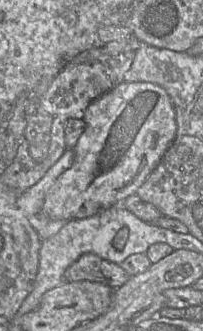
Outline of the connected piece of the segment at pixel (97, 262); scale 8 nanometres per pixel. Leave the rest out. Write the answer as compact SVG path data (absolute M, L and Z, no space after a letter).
M85 253L64 272L64 282L94 281L117 289L131 276L119 264L107 261L94 253Z

